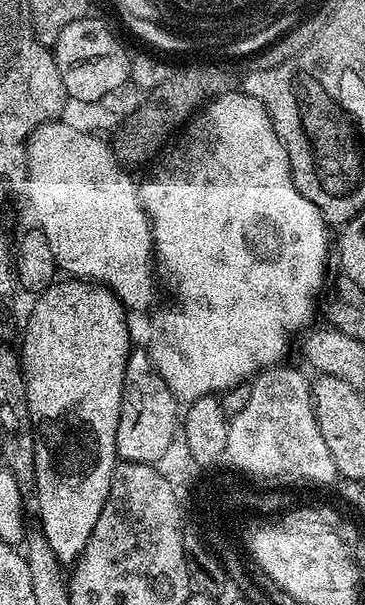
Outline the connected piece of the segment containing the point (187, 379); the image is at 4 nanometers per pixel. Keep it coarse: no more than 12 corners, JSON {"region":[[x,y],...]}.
{"region":[[255,97],[141,182],[176,397],[278,365],[329,224]]}

